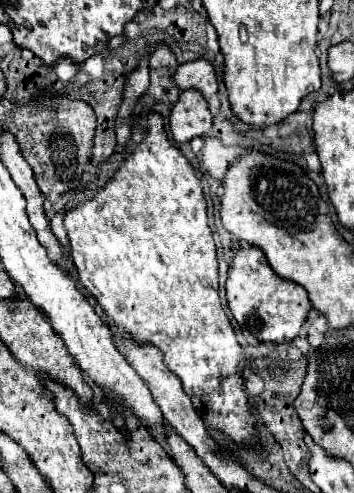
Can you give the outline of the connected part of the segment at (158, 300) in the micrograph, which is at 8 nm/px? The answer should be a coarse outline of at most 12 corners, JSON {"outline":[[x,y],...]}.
{"outline":[[158,112],[64,214],[80,282],[260,444],[200,180]]}

